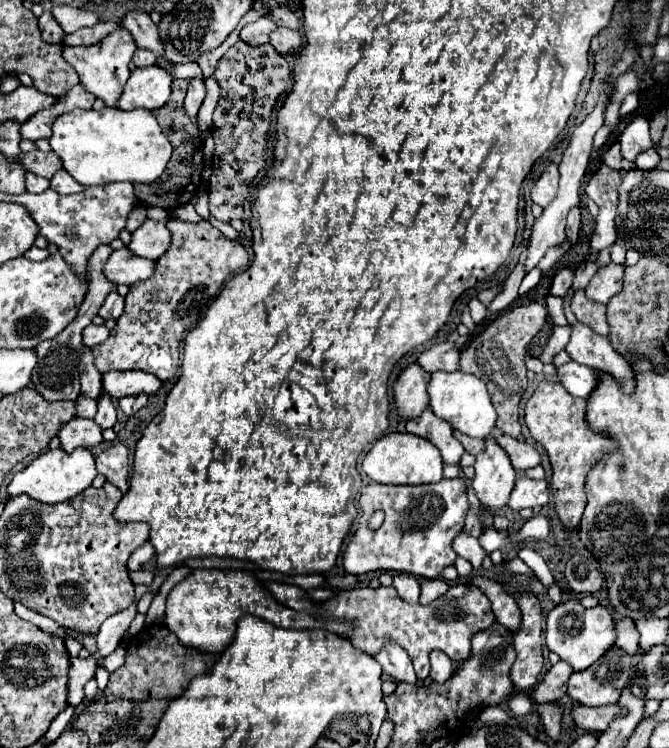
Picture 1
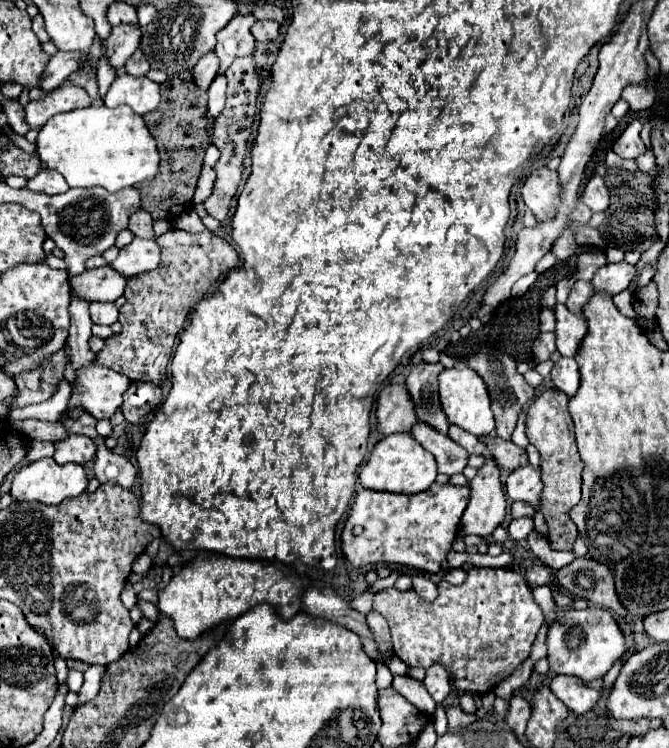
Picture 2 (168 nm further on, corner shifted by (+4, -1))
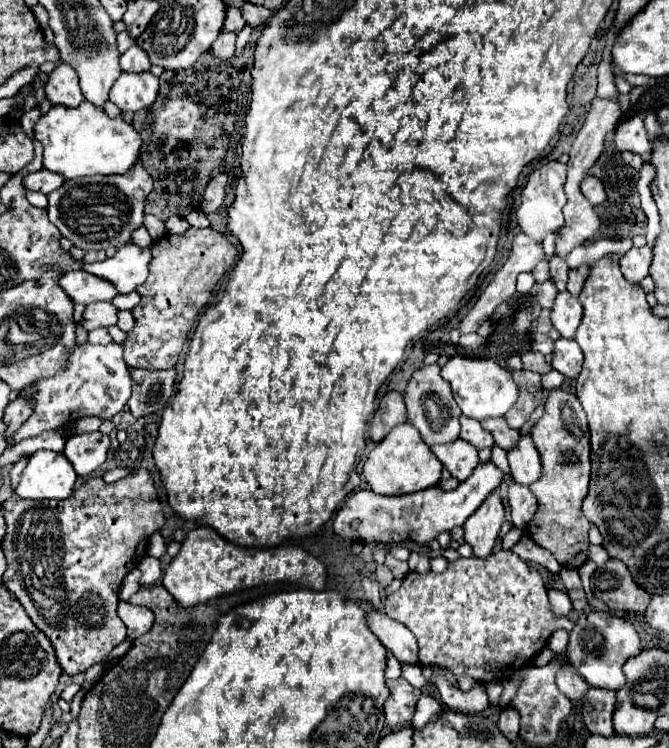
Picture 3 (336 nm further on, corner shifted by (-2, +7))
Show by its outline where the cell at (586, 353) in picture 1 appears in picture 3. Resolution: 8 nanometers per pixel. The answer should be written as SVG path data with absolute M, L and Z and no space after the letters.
M568 291L558 293L550 319L562 337L572 339L580 325L580 319L582 319L582 305L580 305L578 297L572 297Z

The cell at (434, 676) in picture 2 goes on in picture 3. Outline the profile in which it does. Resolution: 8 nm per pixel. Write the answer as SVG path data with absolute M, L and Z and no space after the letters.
M438 679L436 687L438 687L438 691L440 691L442 703L444 703L448 709L452 709L452 711L472 715L472 713L480 713L480 711L484 711L486 707L490 707L488 696L482 685L478 685L477 689L462 692L456 685L448 683L446 679Z

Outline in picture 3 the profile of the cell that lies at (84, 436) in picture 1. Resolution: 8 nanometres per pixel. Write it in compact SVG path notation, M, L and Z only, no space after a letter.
M100 431L82 433L82 435L72 435L66 441L64 455L72 463L78 477L88 477L106 461L108 447L110 447L108 435L102 435Z

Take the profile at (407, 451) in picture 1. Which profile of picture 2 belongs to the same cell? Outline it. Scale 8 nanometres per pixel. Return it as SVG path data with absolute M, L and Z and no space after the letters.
M394 433L376 443L370 459L360 469L360 483L366 489L390 491L390 493L420 493L436 481L436 461L410 433Z

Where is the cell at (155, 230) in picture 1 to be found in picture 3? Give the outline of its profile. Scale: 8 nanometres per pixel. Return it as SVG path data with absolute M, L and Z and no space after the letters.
M134 243L122 245L118 253L102 263L84 265L84 271L110 281L120 295L132 293L138 285L142 285L148 277L150 251L148 247L138 247Z

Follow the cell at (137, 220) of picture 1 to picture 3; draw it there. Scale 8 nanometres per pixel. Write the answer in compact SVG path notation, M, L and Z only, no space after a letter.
M146 215L146 217L144 217L144 227L148 229L148 233L152 235L152 239L154 239L154 241L156 241L156 239L160 239L160 237L166 233L164 223L162 223L158 217L154 217L154 215Z

